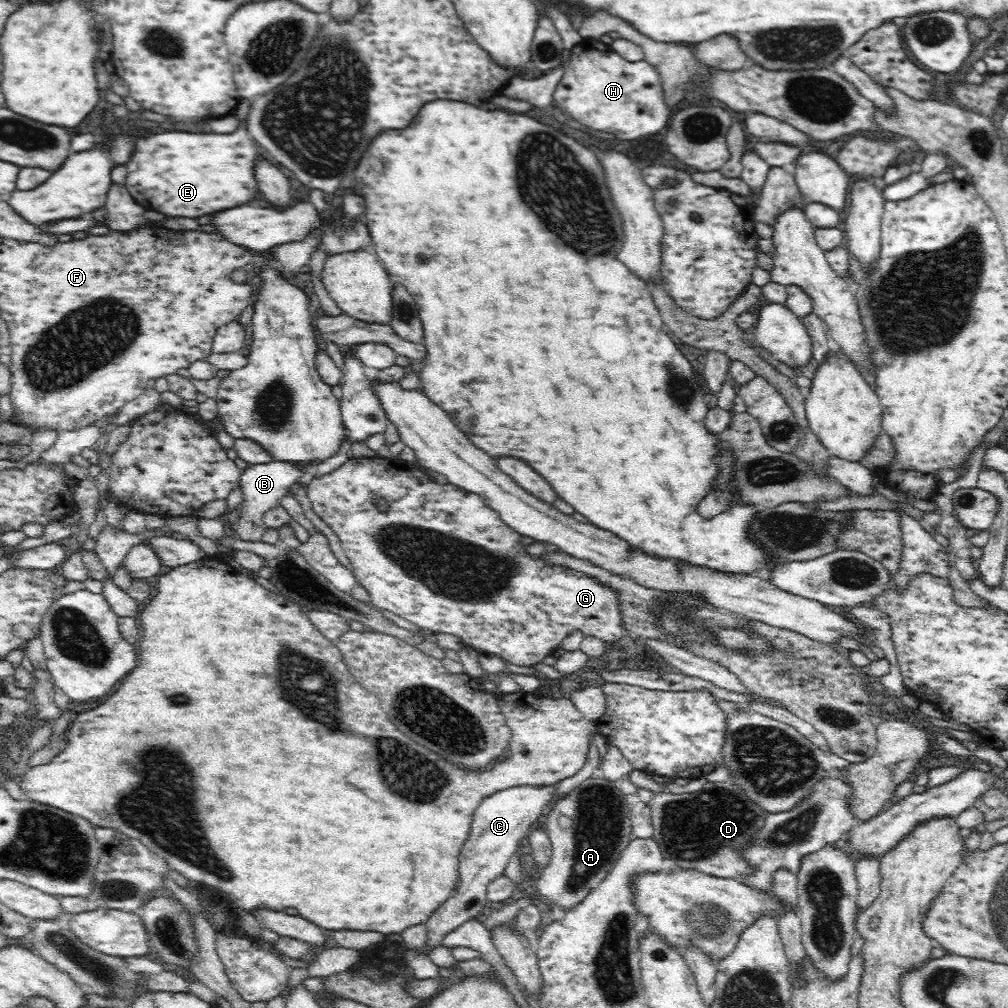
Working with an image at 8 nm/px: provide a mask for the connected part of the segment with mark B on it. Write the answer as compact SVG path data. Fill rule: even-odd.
M278 459L269 464L249 464L243 470L242 476L240 476L239 487L243 492L243 502L240 505L243 507L243 512L241 512L241 517L237 525L231 528L234 533L230 536L247 541L260 541L262 535L267 530L263 519L264 512L278 506L282 498L287 495L288 488L292 484L296 484L306 474L309 467L312 468L312 466L316 466L317 464L319 462L315 462L314 464L297 464L296 462L285 462Z

